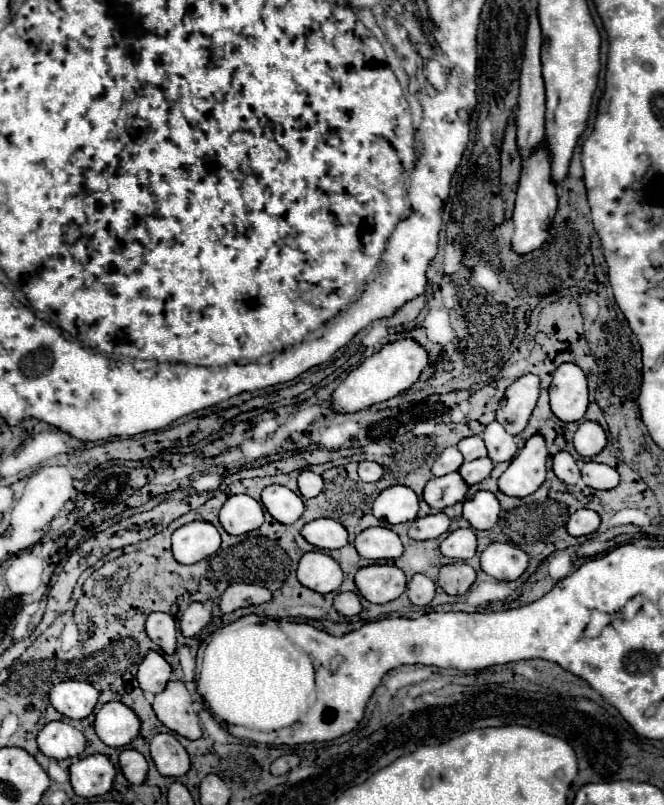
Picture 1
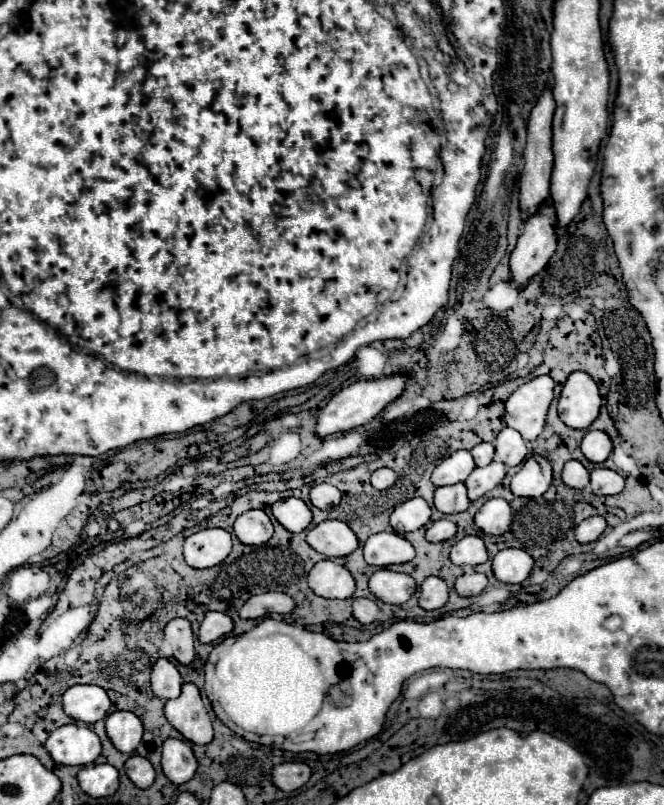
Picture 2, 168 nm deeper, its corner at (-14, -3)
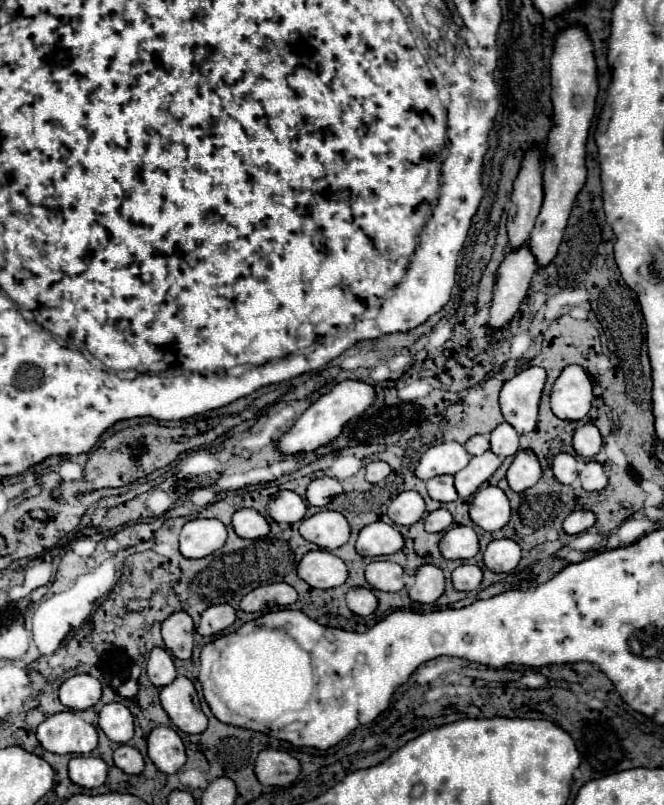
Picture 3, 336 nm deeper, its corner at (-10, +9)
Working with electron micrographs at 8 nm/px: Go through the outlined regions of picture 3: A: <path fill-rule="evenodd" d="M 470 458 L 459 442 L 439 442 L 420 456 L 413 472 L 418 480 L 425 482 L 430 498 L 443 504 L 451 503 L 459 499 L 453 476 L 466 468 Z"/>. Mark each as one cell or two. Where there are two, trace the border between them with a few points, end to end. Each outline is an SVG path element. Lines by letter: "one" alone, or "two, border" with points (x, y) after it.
A: two, border (453, 475), (436, 475), (425, 482)

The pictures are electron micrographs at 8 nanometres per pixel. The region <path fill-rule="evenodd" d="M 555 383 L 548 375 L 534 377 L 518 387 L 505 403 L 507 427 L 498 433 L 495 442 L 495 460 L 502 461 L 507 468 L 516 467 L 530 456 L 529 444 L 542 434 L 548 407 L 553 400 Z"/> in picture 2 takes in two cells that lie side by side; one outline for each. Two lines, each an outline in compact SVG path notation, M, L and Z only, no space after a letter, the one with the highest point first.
M548 375L534 377L518 387L505 403L505 420L527 443L542 434L555 383Z
M512 427L502 429L493 445L495 460L502 461L508 469L520 465L530 456L529 443Z

